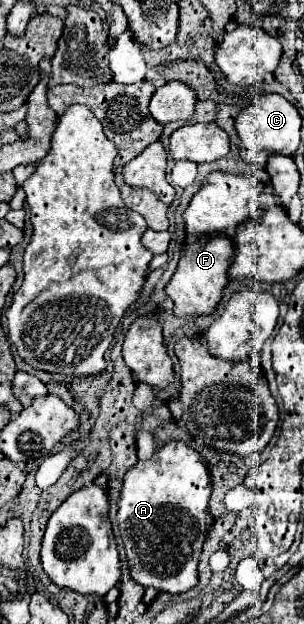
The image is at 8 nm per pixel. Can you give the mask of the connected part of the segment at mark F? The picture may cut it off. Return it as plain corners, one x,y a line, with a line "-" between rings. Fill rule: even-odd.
218,234
216,238
196,238
192,244
186,244
184,256
178,262
178,268
166,286
166,294
174,302
172,312
180,316
208,316
214,314
218,302
222,300
222,290
228,284
228,268
232,264
232,242
230,238

